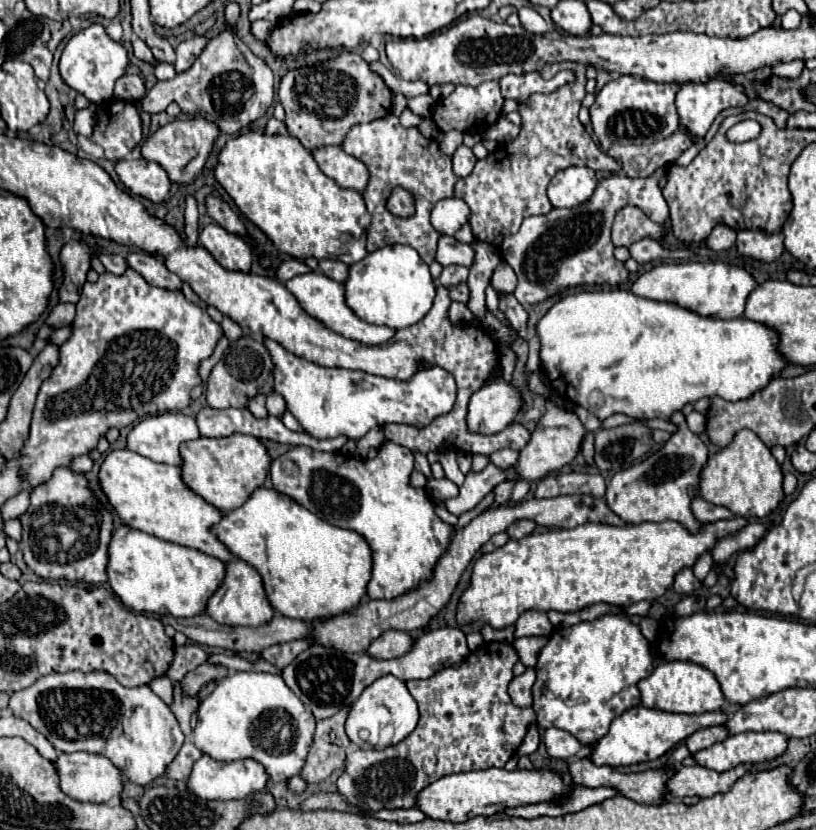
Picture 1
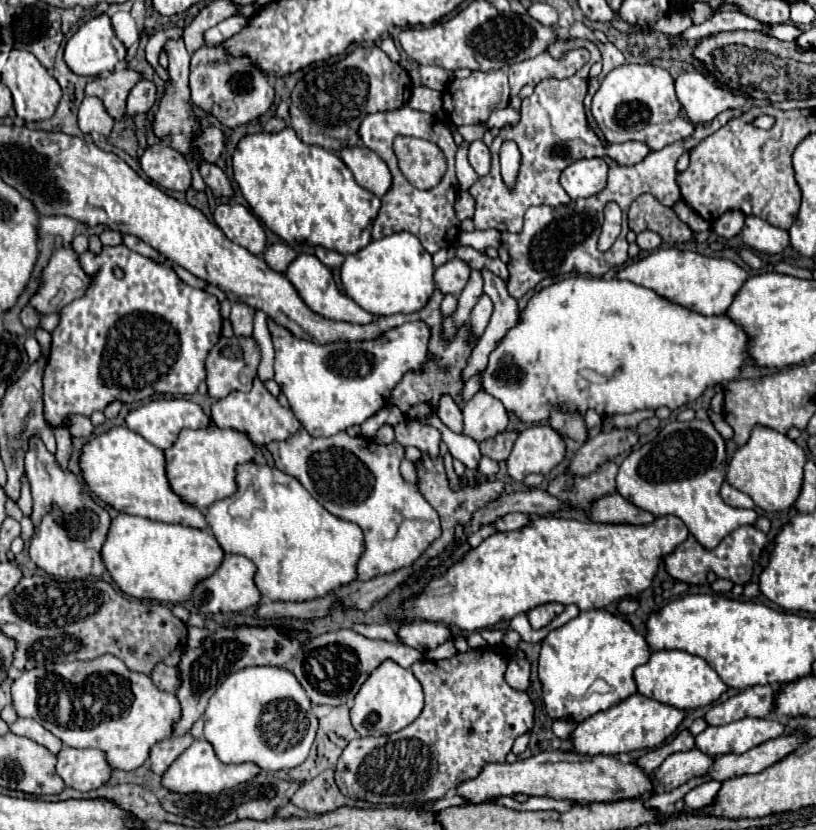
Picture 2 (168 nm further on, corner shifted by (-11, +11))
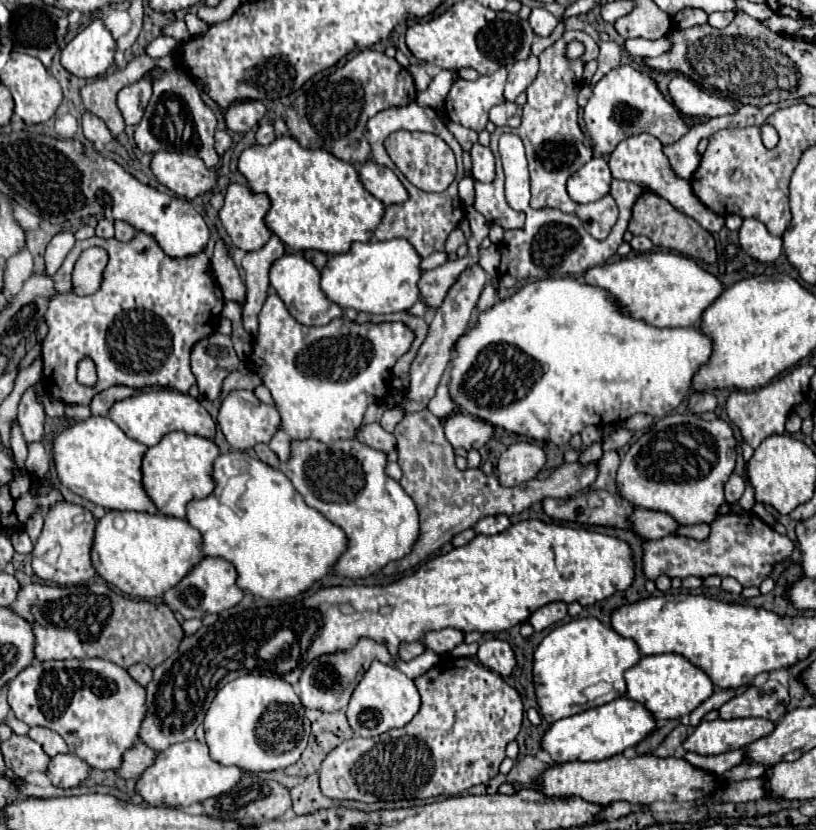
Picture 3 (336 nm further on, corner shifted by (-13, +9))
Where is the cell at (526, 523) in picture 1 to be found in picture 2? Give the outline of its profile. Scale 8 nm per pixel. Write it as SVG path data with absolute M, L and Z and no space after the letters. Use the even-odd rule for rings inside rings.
M510 512L510 514L504 514L500 518L496 518L496 522L492 524L496 530L500 532L508 532L508 530L520 530L528 524L528 516L526 514L518 514L518 512Z

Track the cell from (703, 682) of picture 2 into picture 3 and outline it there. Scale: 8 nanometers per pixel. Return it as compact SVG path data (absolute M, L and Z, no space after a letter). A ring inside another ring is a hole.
M678 654L642 656L636 666L626 670L624 678L628 684L626 696L636 702L642 702L658 720L684 718L714 694L714 684L706 676L706 672L702 672L698 666L690 664L690 660Z

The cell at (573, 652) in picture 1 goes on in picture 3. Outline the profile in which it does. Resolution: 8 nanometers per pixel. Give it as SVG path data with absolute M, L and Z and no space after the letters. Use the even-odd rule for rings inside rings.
M578 618L568 624L556 626L536 648L534 652L534 686L536 686L536 698L540 704L540 714L548 724L554 724L556 720L562 720L566 716L580 714L584 710L606 704L620 696L626 696L626 682L624 672L638 664L642 654L638 652L638 644L634 640L626 640L624 636L618 636L614 628L602 624L598 618Z

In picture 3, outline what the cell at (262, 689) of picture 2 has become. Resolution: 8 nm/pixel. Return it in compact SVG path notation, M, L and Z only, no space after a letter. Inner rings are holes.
M246 674L246 676L240 676L228 682L224 688L218 690L214 702L210 704L206 712L204 730L206 730L206 742L210 748L210 756L218 764L238 766L248 772L272 772L272 770L282 770L300 760L308 744L310 720L306 720L304 706L298 694L294 692L292 684L286 684L286 680L282 678Z

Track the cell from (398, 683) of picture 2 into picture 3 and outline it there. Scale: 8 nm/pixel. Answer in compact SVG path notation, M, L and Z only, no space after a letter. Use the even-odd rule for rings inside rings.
M374 662L366 670L358 688L354 690L346 716L356 736L378 736L388 730L406 726L418 714L418 710L420 710L420 694L418 688L414 686L414 680L402 674L396 666Z

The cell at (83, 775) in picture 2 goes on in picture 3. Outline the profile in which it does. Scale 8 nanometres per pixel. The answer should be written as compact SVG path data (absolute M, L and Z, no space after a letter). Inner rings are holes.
M68 752L68 754L58 754L52 758L48 766L48 778L52 780L54 786L76 788L90 776L90 770L92 768L82 758Z

